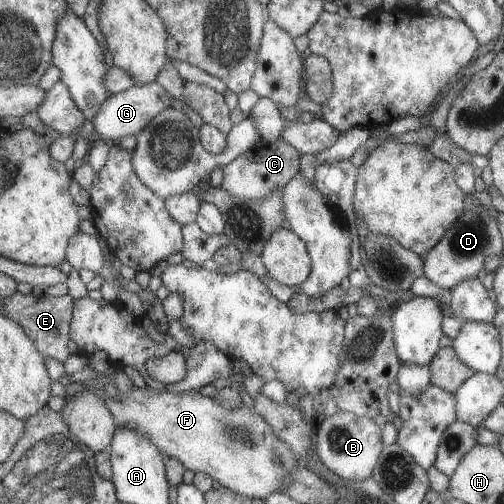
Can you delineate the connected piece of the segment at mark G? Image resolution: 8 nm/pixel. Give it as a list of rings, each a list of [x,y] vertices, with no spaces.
[[[155,81],[110,95],[107,100],[101,102],[100,109],[91,118],[94,137],[107,144],[115,144],[124,136],[138,134],[145,126],[149,125],[149,120],[153,116],[160,114],[161,110],[168,109],[169,102],[171,102],[171,96]]]

